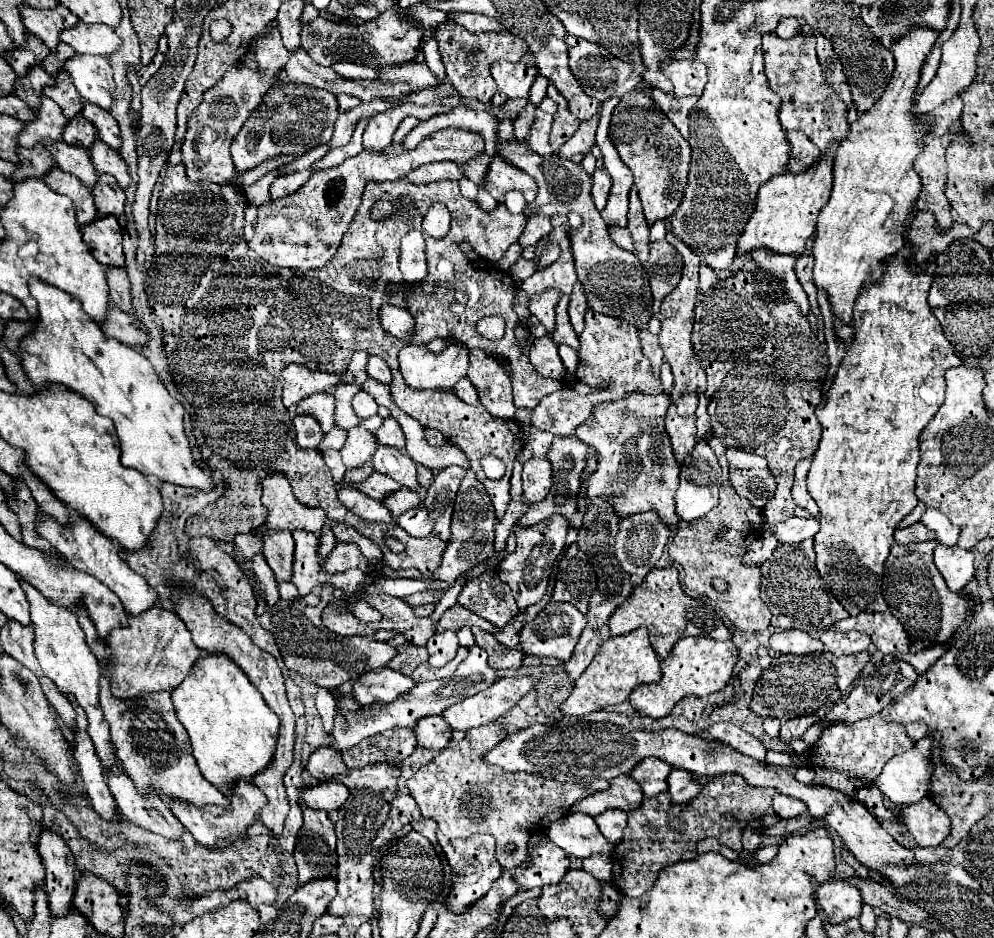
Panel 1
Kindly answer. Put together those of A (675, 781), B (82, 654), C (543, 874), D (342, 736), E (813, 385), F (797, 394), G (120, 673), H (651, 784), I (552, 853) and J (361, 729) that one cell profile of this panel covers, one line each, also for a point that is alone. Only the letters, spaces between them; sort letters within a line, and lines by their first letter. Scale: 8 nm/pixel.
A
B
C I
D J
E F
G
H

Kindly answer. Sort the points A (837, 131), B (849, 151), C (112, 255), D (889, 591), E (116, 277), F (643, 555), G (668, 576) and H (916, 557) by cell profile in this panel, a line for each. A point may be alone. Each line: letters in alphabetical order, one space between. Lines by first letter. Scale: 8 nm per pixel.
A
B
C
D H
E
F
G

